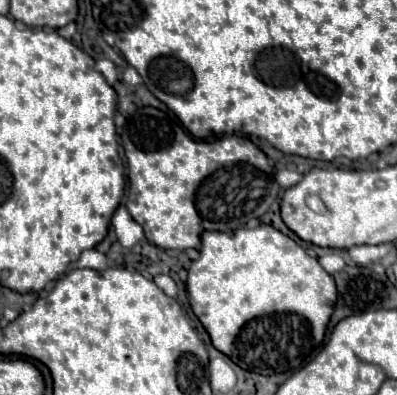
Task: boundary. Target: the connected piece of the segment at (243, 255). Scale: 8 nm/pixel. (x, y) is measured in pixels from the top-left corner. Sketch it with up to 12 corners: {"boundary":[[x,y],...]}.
{"boundary":[[272,225],[206,231],[190,305],[246,371],[322,349],[336,283]]}

